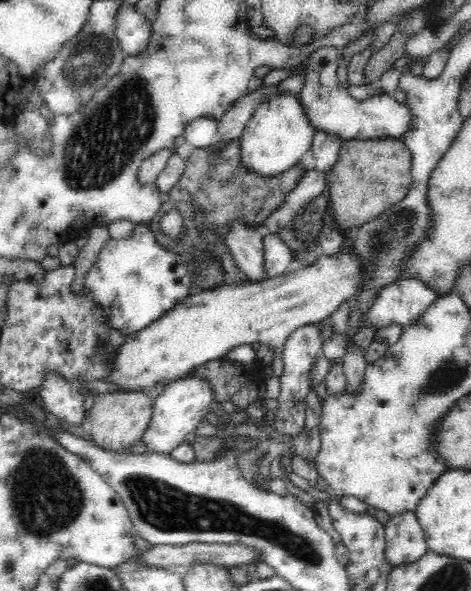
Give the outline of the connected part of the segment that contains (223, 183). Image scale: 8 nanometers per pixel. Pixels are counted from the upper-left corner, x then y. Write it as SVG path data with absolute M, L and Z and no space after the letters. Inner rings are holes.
M234 138L234 140L228 140L215 148L213 144L205 148L196 148L190 152L187 159L185 160L185 170L180 177L180 180L175 184L173 190L169 194L168 201L162 203L160 210L152 217L152 220L148 223L148 228L153 232L154 238L158 241L159 245L166 247L168 251L178 254L184 259L186 259L186 265L194 277L194 283L198 283L198 290L205 290L201 288L203 283L203 278L201 278L201 272L199 272L199 260L206 257L208 261L214 259L218 265L222 265L220 258L213 255L213 252L208 246L206 246L206 240L202 238L202 233L210 231L213 234L216 234L221 242L225 244L225 236L229 231L229 226L232 223L244 223L248 227L258 227L262 228L263 222L270 216L270 213L273 213L282 203L286 200L286 196L294 190L295 186L298 184L298 181L302 178L305 169L301 165L296 165L283 172L282 174L271 176L271 177L260 177L256 173L252 173L244 167L244 164L240 163L240 143L239 140ZM171 210L186 211L190 215L194 215L194 220L190 222L190 228L188 228L188 236L186 238L180 239L179 241L174 241L170 239L160 231L160 218L164 216L164 213L170 212ZM192 230L194 234L198 236L194 242L192 242Z

